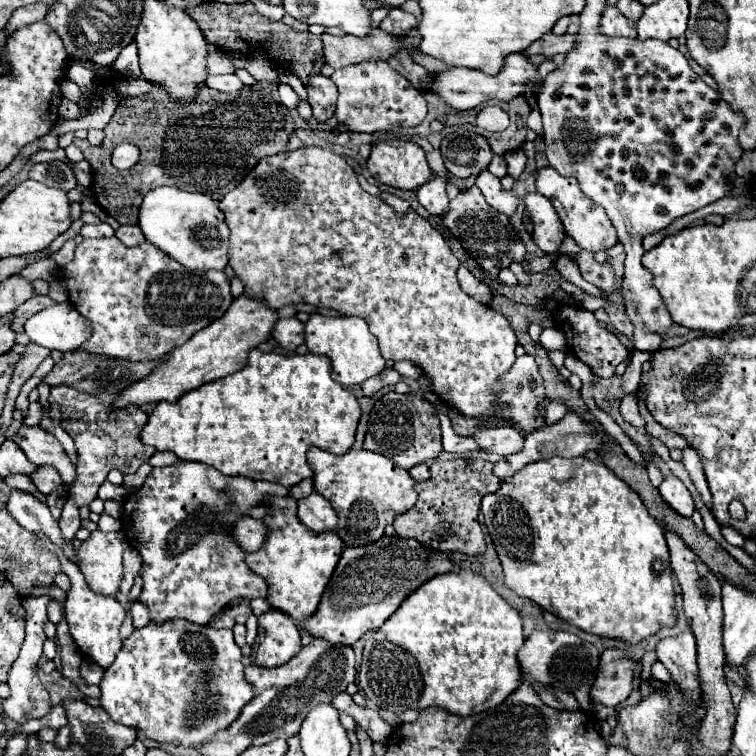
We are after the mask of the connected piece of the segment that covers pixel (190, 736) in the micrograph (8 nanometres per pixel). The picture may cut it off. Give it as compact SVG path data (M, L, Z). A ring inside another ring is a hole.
M180 619L164 625L150 621L146 627L134 629L118 651L114 663L104 671L100 689L100 705L114 721L142 729L142 733L154 741L184 747L198 747L208 737L216 735L216 731L230 727L238 719L242 707L256 697L252 683L248 683L244 677L242 651L234 643L232 631L214 629L210 625L184 623ZM220 675L224 675L222 689L218 687L218 681L222 679Z

